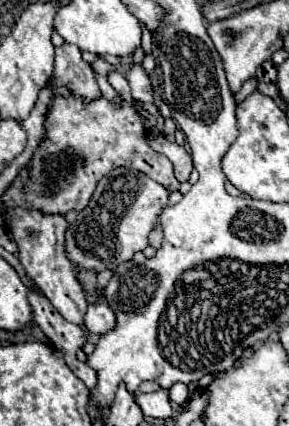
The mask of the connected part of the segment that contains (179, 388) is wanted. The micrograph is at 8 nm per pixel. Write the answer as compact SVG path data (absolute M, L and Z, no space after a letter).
M176 383L169 391L170 399L179 405L183 405L190 397L188 387L183 383Z

